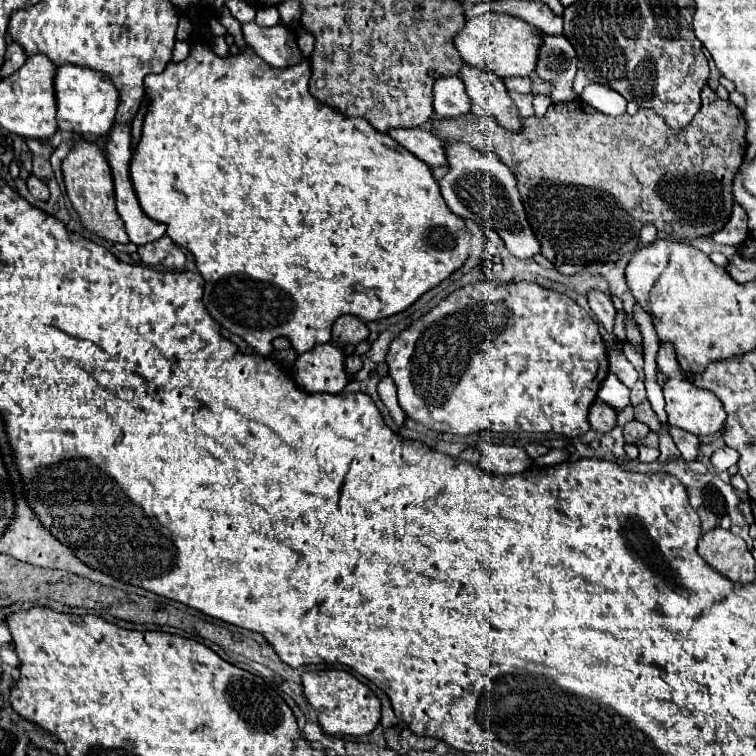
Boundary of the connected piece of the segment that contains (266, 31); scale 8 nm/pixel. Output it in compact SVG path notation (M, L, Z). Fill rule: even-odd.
M251 21L243 23L241 31L247 45L271 67L291 67L303 59L295 35L283 23L273 27L259 27Z

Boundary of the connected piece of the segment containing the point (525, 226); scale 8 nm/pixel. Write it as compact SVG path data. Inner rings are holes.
M445 141L443 149L449 161L449 171L439 181L439 187L449 209L463 219L475 221L479 227L497 231L499 237L507 233L507 241L503 239L503 243L513 257L531 259L539 255L539 241L527 221L523 199L517 189L517 179L511 169L497 157L497 153L479 151L463 141ZM491 173L497 173L497 181L493 181Z

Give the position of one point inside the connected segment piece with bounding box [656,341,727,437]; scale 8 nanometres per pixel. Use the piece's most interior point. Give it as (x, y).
(689, 408)

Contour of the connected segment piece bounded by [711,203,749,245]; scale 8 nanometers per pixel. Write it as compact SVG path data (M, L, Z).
M735 203L731 221L719 233L713 233L711 239L715 243L721 243L721 245L737 245L747 235L749 235L749 229L747 229L747 213L745 213L745 209L739 203Z

